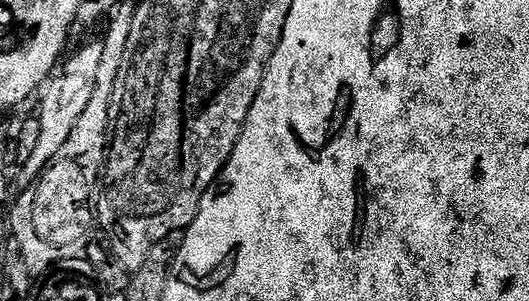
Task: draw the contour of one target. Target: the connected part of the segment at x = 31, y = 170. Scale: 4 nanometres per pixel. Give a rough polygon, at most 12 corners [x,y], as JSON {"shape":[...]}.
{"shape":[[103,42],[63,60],[43,88],[42,130],[21,184],[70,141],[94,93]]}

